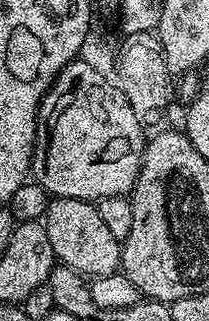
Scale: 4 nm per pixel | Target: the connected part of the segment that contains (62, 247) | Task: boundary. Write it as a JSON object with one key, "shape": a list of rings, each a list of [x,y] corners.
{"shape":[[[53,198],[45,210],[43,225],[47,232],[47,240],[51,240],[53,257],[60,265],[69,266],[83,276],[118,273],[121,265],[121,243],[115,240],[115,236],[111,236],[111,231],[107,229],[107,224],[103,224],[97,207],[92,201],[84,202],[78,198]]]}

